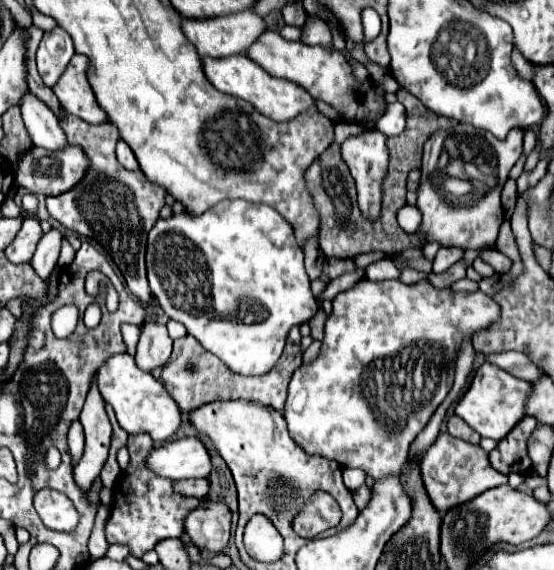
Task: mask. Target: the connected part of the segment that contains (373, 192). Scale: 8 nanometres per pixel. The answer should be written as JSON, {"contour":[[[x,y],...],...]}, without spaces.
{"contour":[[[365,130],[357,136],[347,138],[341,144],[341,156],[345,160],[345,164],[351,170],[351,176],[355,178],[357,184],[357,194],[359,194],[359,208],[361,212],[373,220],[377,218],[379,210],[381,210],[381,180],[385,178],[387,172],[387,162],[389,162],[389,152],[385,146],[385,136],[379,130]]]}

